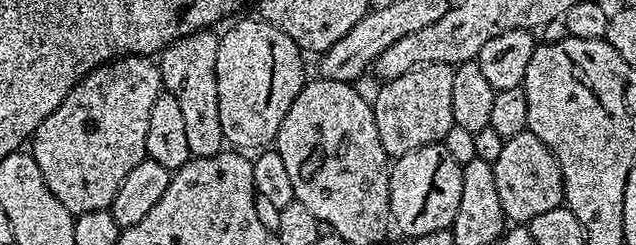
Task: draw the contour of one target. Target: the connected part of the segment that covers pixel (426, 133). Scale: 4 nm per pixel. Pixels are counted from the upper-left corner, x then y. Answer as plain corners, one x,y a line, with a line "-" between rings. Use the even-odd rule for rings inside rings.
427,62
400,76
383,81
378,95
373,95
376,132
380,132
380,144
384,144
387,159
393,160
416,148
433,146
445,139
454,127
452,116
452,76
454,67
439,62

